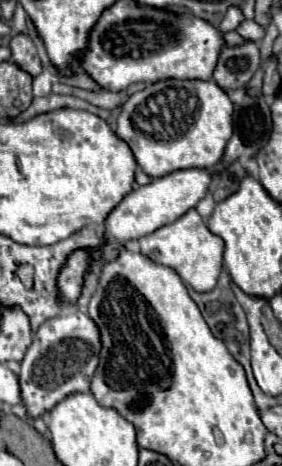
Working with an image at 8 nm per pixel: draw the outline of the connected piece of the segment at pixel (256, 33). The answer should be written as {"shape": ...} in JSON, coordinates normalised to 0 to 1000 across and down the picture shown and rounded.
{"shape":[[[858,45],[837,62],[858,79],[879,79],[887,88],[922,88],[936,79],[936,62],[908,45]]]}

